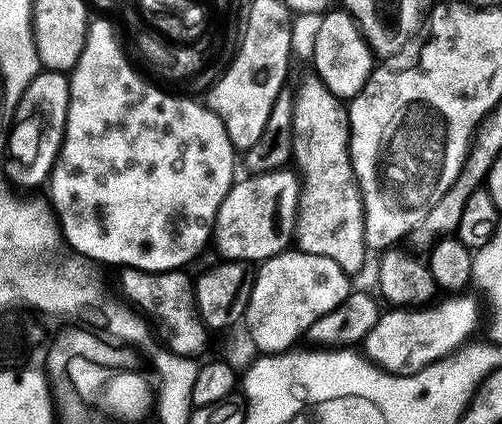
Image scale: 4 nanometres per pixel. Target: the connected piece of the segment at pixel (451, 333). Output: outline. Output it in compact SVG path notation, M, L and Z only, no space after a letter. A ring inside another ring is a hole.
M451 294L440 304L395 306L384 311L377 326L369 330L361 348L367 359L394 376L412 376L438 360L458 352L472 339L479 324L479 304L468 294Z

